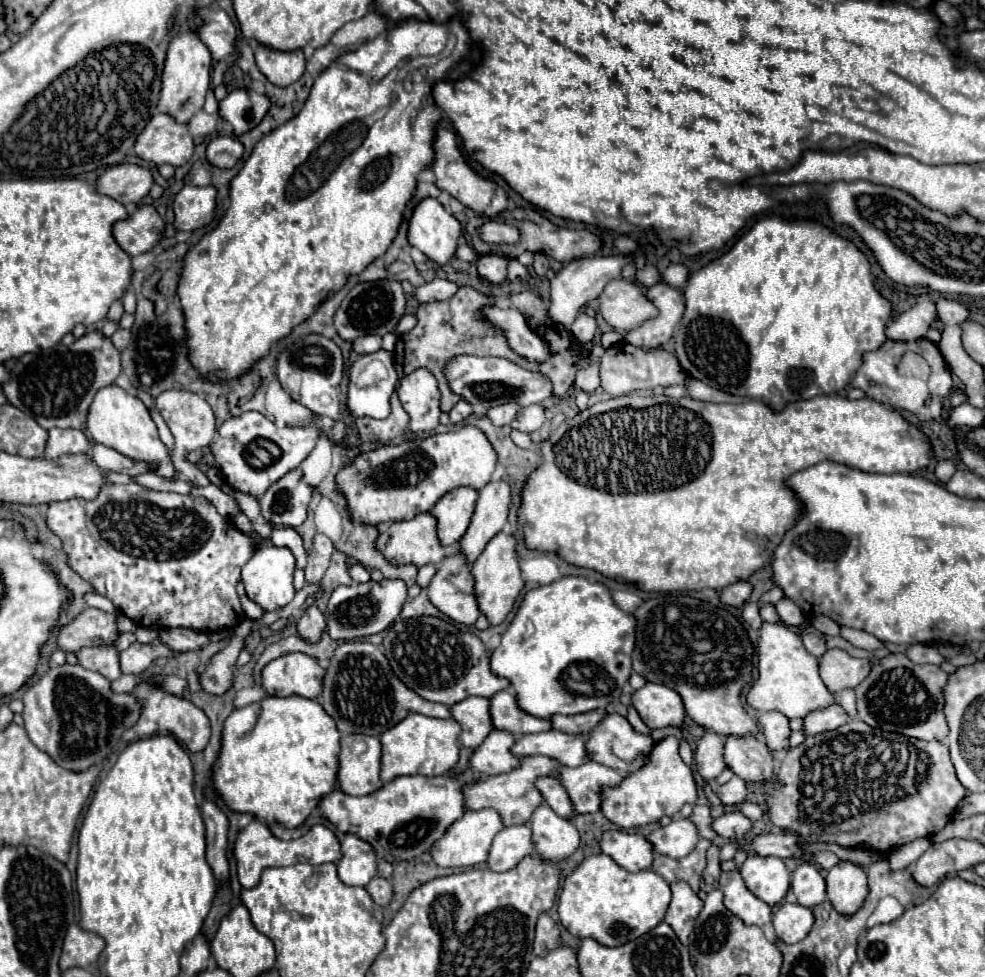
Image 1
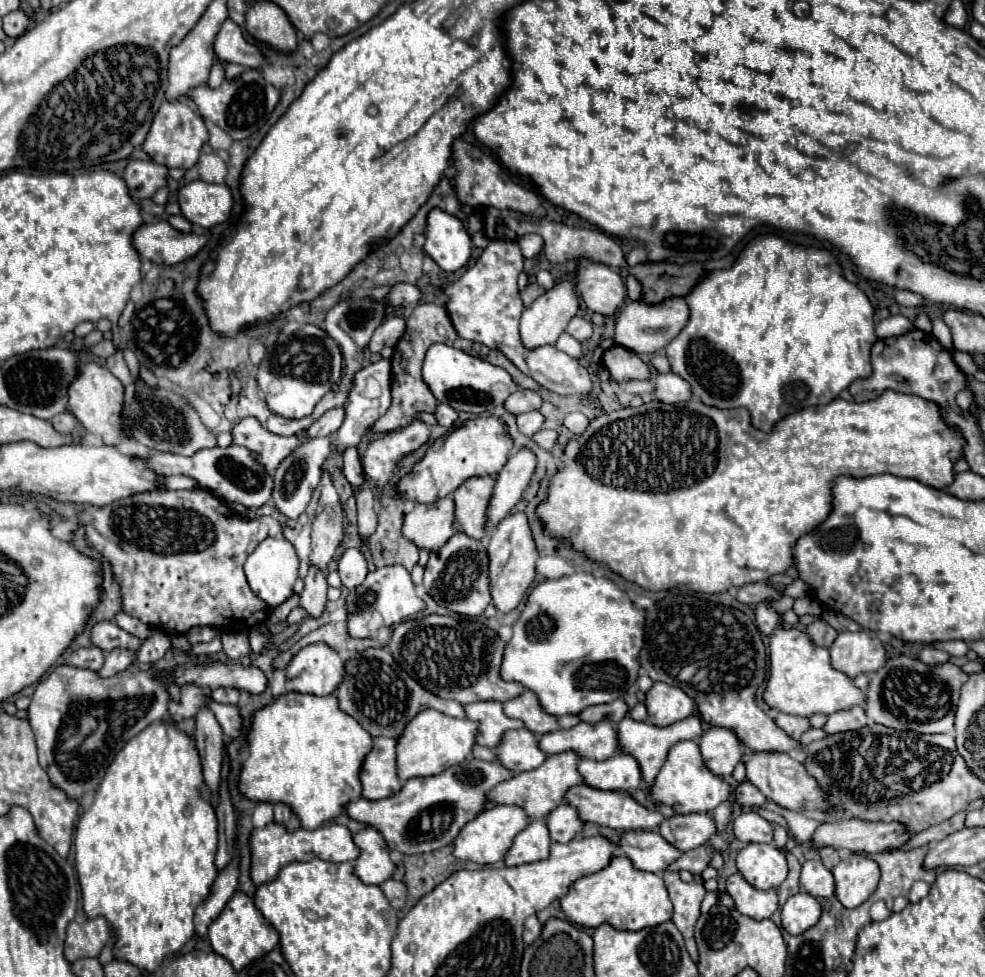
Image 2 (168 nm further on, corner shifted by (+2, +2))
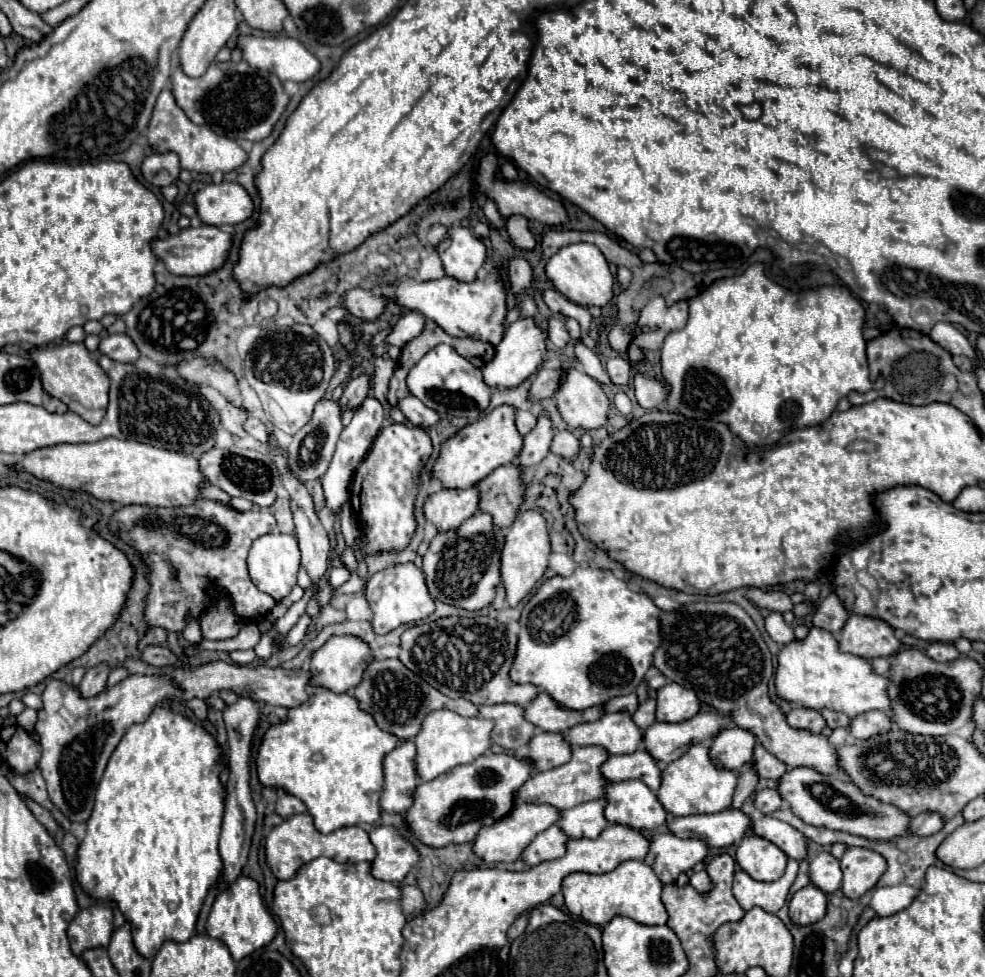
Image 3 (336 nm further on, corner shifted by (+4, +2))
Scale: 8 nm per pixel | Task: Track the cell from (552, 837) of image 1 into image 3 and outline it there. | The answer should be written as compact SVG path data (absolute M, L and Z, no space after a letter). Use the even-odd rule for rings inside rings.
M605 800L583 802L577 808L563 810L557 824L569 838L597 838L607 826L603 806Z

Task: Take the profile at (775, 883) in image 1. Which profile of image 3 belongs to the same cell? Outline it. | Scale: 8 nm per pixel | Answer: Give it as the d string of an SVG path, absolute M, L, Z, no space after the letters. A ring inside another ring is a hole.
M745 836L737 848L737 864L753 880L773 882L785 872L787 856L773 842L759 836Z

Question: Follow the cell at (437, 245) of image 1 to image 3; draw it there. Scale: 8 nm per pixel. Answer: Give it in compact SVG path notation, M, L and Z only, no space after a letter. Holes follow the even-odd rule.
M459 226L457 236L455 230L449 230L447 238L439 242L435 250L443 262L445 272L463 282L475 280L477 270L485 264L483 242L465 226Z

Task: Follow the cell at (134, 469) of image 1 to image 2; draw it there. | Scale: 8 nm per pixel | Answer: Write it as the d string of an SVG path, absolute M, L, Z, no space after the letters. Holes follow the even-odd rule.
M233 444L229 448L215 446L215 448L199 450L199 452L195 452L195 456L189 456L189 458L179 456L179 454L153 452L153 454L147 454L145 460L159 474L165 474L165 476L185 474L185 476L195 478L203 490L211 492L213 496L219 496L219 500L223 500L223 502L239 502L247 508L259 508L271 500L273 474L267 472L263 468L263 464L259 464L259 458L255 456L255 452L251 452L243 446L237 446L237 444Z

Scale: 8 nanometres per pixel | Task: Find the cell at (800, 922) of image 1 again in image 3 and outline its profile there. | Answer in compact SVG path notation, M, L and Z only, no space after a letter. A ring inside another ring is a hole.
M805 886L797 890L789 902L789 918L797 926L809 926L825 916L827 898L815 886Z

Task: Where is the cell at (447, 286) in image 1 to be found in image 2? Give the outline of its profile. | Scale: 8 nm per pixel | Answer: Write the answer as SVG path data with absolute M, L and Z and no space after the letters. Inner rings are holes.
M393 284L387 294L389 306L417 306L421 300L421 292L413 284Z

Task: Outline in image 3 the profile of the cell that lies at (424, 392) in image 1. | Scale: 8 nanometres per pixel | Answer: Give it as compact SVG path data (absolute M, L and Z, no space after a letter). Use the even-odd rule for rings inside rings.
M393 424L381 428L381 432L377 434L371 452L357 468L351 488L353 504L355 498L359 502L359 512L355 514L359 522L365 524L363 528L363 534L367 538L367 546L363 548L365 554L377 550L401 550L409 542L417 526L413 518L413 502L417 496L419 474L423 470L425 460L429 460L431 452L433 452L431 438L427 432L423 432L423 428Z

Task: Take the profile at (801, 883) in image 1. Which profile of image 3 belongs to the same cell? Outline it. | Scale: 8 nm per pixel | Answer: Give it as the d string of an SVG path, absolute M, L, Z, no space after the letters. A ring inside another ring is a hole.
M821 852L809 862L809 880L817 888L821 888L825 894L831 894L839 890L841 886L841 868L839 860L835 860L831 854Z

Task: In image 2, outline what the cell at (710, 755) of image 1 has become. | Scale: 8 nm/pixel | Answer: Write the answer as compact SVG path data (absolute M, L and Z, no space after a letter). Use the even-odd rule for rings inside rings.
M711 726L699 738L699 748L707 768L717 776L733 774L735 766L743 758L743 744L729 728Z

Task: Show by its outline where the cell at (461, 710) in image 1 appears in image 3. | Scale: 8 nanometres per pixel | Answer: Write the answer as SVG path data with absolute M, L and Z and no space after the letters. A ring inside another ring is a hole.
M515 704L479 706L479 716L495 722L491 740L505 750L523 748L537 732L537 728L533 728L533 724L523 718L523 708Z

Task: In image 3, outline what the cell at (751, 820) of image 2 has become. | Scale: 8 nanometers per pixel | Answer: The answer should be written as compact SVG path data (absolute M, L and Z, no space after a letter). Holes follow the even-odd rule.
M763 816L753 822L751 830L755 836L761 836L761 838L773 842L775 846L779 846L789 858L795 858L795 860L805 858L805 850L807 850L805 838L793 826L781 822L773 816Z

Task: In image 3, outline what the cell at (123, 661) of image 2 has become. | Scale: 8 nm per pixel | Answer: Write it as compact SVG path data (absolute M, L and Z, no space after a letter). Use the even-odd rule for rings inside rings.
M101 662L93 668L87 670L87 674L83 676L81 684L79 684L79 690L85 698L91 698L91 696L97 696L105 686L107 686L107 676L109 676L109 664L107 662Z

